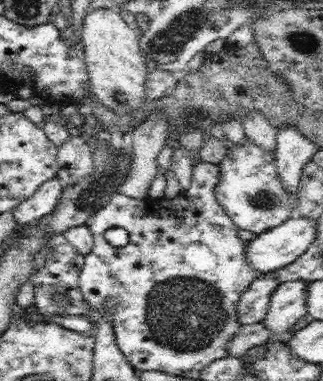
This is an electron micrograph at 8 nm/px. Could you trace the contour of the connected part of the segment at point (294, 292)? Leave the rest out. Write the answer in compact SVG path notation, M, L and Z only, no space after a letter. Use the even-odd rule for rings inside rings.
M294 281L278 284L278 287L268 298L268 305L263 311L259 324L263 324L264 331L272 337L279 337L284 331L306 313L304 309L305 282Z

